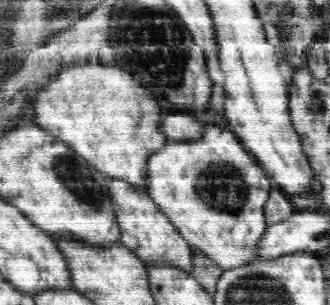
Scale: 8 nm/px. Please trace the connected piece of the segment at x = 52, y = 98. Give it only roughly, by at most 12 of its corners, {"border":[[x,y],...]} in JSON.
{"border":[[65,65],[35,122],[99,172],[147,188],[169,144],[119,66]]}

